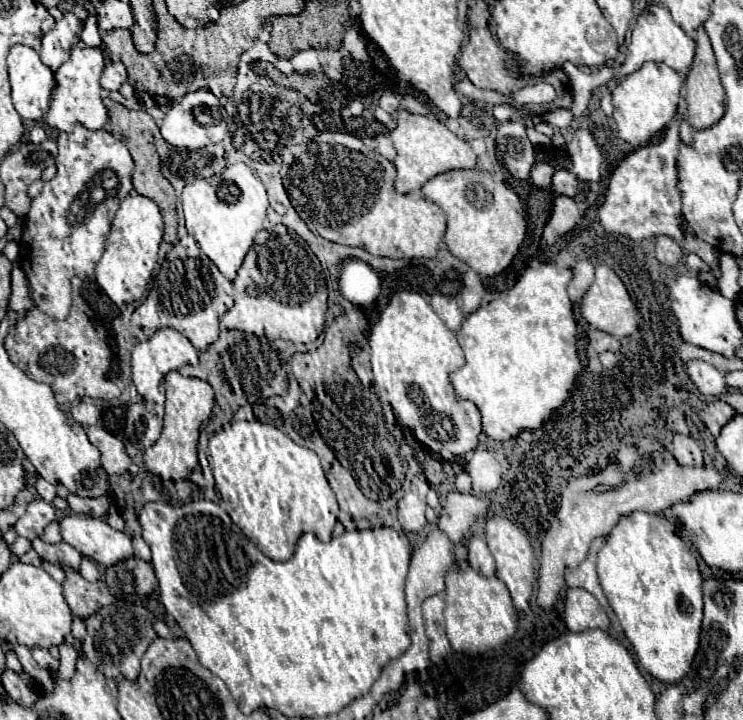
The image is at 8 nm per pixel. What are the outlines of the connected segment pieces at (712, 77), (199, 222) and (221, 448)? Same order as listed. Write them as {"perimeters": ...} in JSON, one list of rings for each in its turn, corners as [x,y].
{"perimeters":[[[[704,28],[696,30],[696,56],[694,56],[690,74],[688,74],[686,84],[684,84],[684,98],[688,104],[688,122],[694,130],[706,130],[706,128],[714,126],[724,116],[726,96],[724,96],[724,88],[720,84],[714,50],[710,46],[710,38],[708,38]]],[[[232,164],[218,176],[186,184],[182,190],[182,208],[186,228],[196,238],[200,250],[228,280],[234,280],[254,236],[264,228],[268,196],[260,178],[246,164]]],[[[258,420],[254,422],[234,422],[222,432],[216,432],[210,436],[208,444],[208,462],[214,474],[215,486],[220,490],[222,506],[234,520],[234,524],[240,526],[240,530],[258,544],[258,548],[276,562],[286,562],[292,558],[298,538],[304,532],[316,534],[322,542],[328,542],[334,530],[334,524],[338,522],[337,514],[339,505],[326,476],[320,466],[318,456],[304,446],[298,446],[288,438],[284,432],[280,432],[272,424],[262,424]]]]}

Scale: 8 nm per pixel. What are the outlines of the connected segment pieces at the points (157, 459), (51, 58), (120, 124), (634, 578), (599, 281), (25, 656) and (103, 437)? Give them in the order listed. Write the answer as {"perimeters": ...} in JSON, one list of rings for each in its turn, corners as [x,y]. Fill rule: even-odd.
{"perimeters":[[[[168,372],[164,378],[166,389],[164,430],[162,436],[154,446],[150,446],[144,452],[144,464],[146,468],[160,476],[164,482],[168,480],[184,480],[196,466],[196,444],[198,444],[198,432],[202,420],[210,418],[214,408],[214,390],[208,382],[200,378],[182,376],[180,372]]],[[[64,12],[62,20],[58,20],[56,26],[42,38],[42,48],[38,54],[52,72],[56,72],[68,60],[72,46],[80,38],[80,30],[82,22],[72,12]]],[[[104,98],[104,106],[108,108],[108,116],[110,116],[110,126],[112,126],[112,134],[124,134],[122,142],[128,146],[130,154],[132,154],[132,160],[136,164],[136,170],[132,174],[132,184],[134,184],[134,190],[146,198],[152,198],[160,210],[162,210],[162,218],[164,218],[164,240],[170,242],[170,244],[176,244],[178,242],[178,216],[176,216],[176,194],[174,194],[174,188],[172,184],[162,176],[160,172],[160,156],[156,152],[156,146],[150,142],[154,140],[152,132],[150,132],[150,126],[154,122],[154,118],[146,112],[134,112],[134,110],[128,110],[124,108],[122,104],[110,100],[110,98]]],[[[634,512],[618,522],[618,526],[608,534],[606,544],[598,552],[598,578],[604,596],[618,616],[626,638],[630,640],[638,664],[662,682],[680,682],[700,644],[700,624],[702,624],[702,576],[698,570],[698,560],[692,550],[678,536],[676,526],[668,522],[662,514]]],[[[598,266],[596,268],[596,280],[590,286],[590,290],[586,292],[584,300],[582,300],[582,316],[590,326],[594,326],[594,328],[598,328],[602,332],[608,332],[614,338],[630,336],[638,328],[638,322],[636,322],[638,310],[636,310],[634,302],[630,300],[630,294],[628,294],[624,282],[608,266]]],[[[14,644],[14,652],[18,654],[18,658],[20,658],[24,670],[26,670],[26,672],[28,672],[28,674],[30,674],[30,676],[40,684],[40,688],[44,688],[44,692],[52,692],[54,676],[52,676],[48,670],[40,668],[40,666],[34,662],[30,650],[28,650],[26,646],[18,646],[18,644]]],[[[88,426],[86,434],[88,434],[90,442],[102,452],[102,468],[108,474],[120,474],[120,472],[128,470],[130,458],[126,454],[120,438],[112,436],[102,426]]]]}

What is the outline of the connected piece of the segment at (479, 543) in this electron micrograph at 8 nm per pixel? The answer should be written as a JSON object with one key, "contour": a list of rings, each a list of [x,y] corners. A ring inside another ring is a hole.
{"contour":[[[474,536],[468,542],[468,550],[470,550],[470,556],[468,556],[470,566],[476,572],[482,572],[486,578],[492,578],[494,572],[496,572],[496,566],[494,566],[494,558],[492,558],[492,554],[488,550],[486,540],[480,538],[480,536]]]}

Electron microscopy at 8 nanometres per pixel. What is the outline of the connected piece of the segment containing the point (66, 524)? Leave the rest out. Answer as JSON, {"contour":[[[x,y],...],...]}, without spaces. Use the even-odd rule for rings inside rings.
{"contour":[[[68,514],[60,520],[60,532],[64,542],[104,566],[112,566],[134,556],[130,538],[106,524],[102,518]]]}

